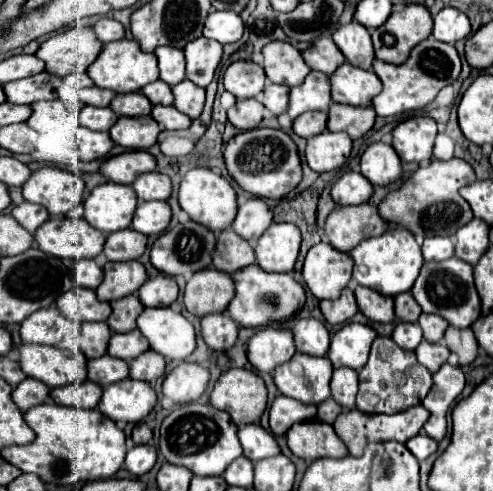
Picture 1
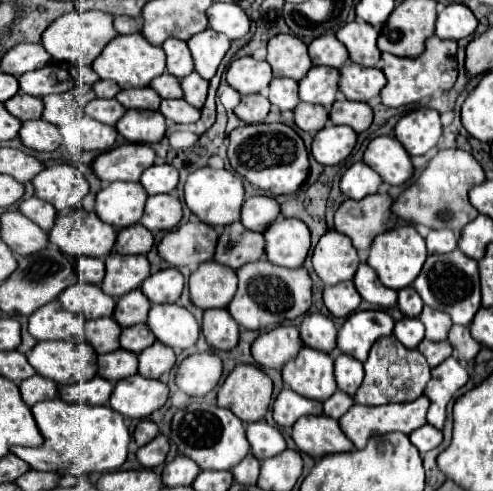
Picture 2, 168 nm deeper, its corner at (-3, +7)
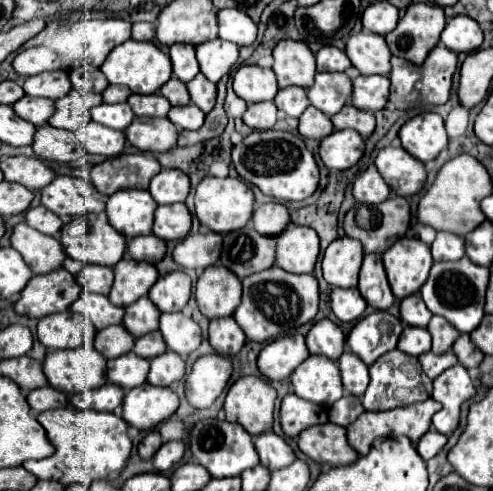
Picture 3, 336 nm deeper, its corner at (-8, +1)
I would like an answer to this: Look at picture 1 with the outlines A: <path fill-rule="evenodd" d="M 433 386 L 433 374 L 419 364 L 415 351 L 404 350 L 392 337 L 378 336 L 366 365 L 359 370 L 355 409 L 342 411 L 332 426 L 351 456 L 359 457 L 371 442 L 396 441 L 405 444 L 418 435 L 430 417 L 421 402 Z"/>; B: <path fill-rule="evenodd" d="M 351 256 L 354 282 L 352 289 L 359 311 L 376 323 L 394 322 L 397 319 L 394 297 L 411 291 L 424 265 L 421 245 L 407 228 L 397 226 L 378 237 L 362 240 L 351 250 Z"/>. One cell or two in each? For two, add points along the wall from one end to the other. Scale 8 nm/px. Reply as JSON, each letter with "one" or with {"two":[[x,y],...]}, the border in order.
{"A":{"two":[[420,403],[395,413],[366,413],[355,409]]},"B":{"two":[[354,284],[371,287],[383,295],[393,297]]}}

